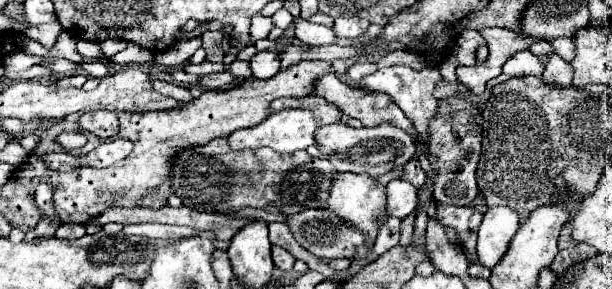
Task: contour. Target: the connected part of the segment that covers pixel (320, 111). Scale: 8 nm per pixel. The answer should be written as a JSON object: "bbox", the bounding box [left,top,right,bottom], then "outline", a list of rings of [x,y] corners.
{"bbox":[273,96,341,126],"outline":[[[305,96],[305,98],[279,98],[273,102],[273,110],[285,110],[285,108],[309,108],[317,120],[319,126],[327,126],[341,120],[341,110],[319,96]]]}

